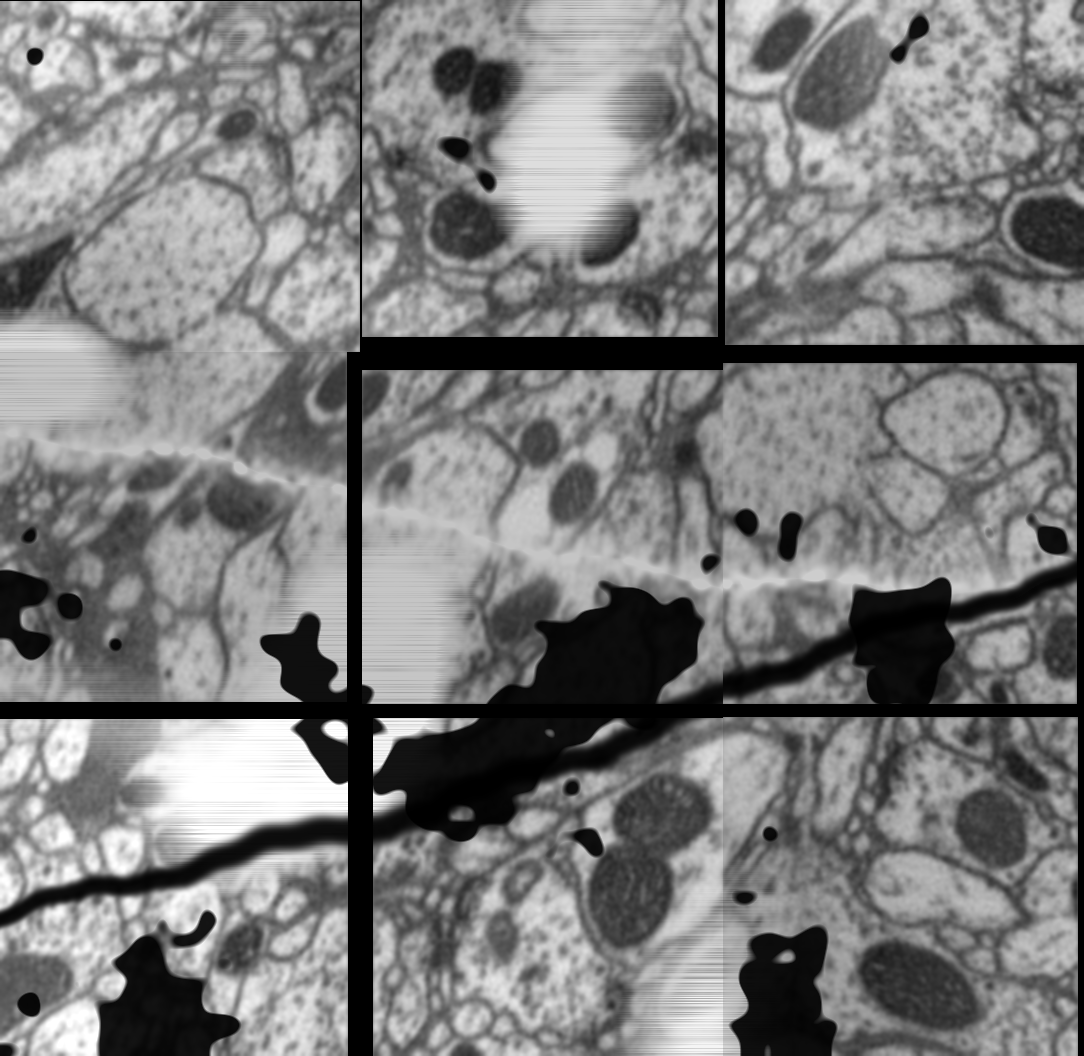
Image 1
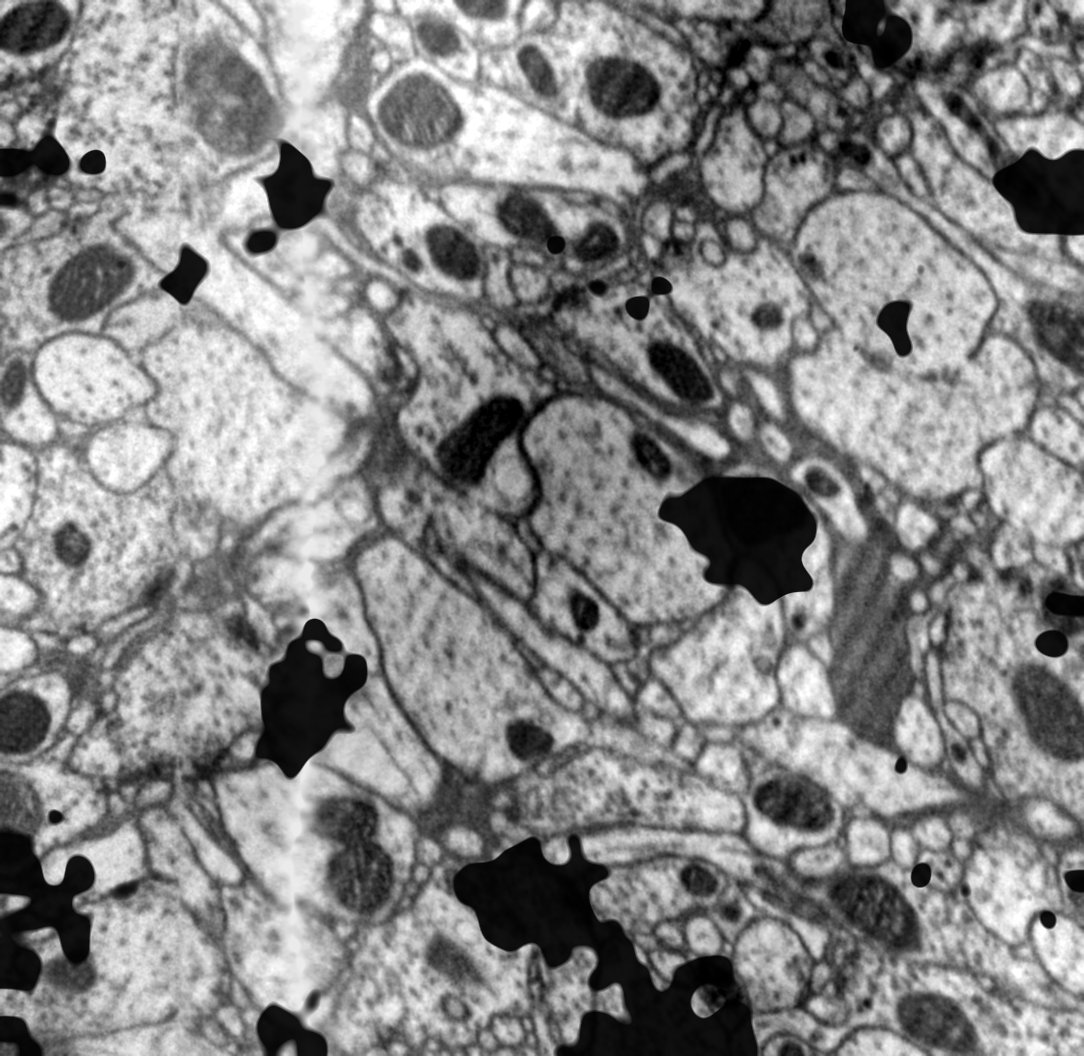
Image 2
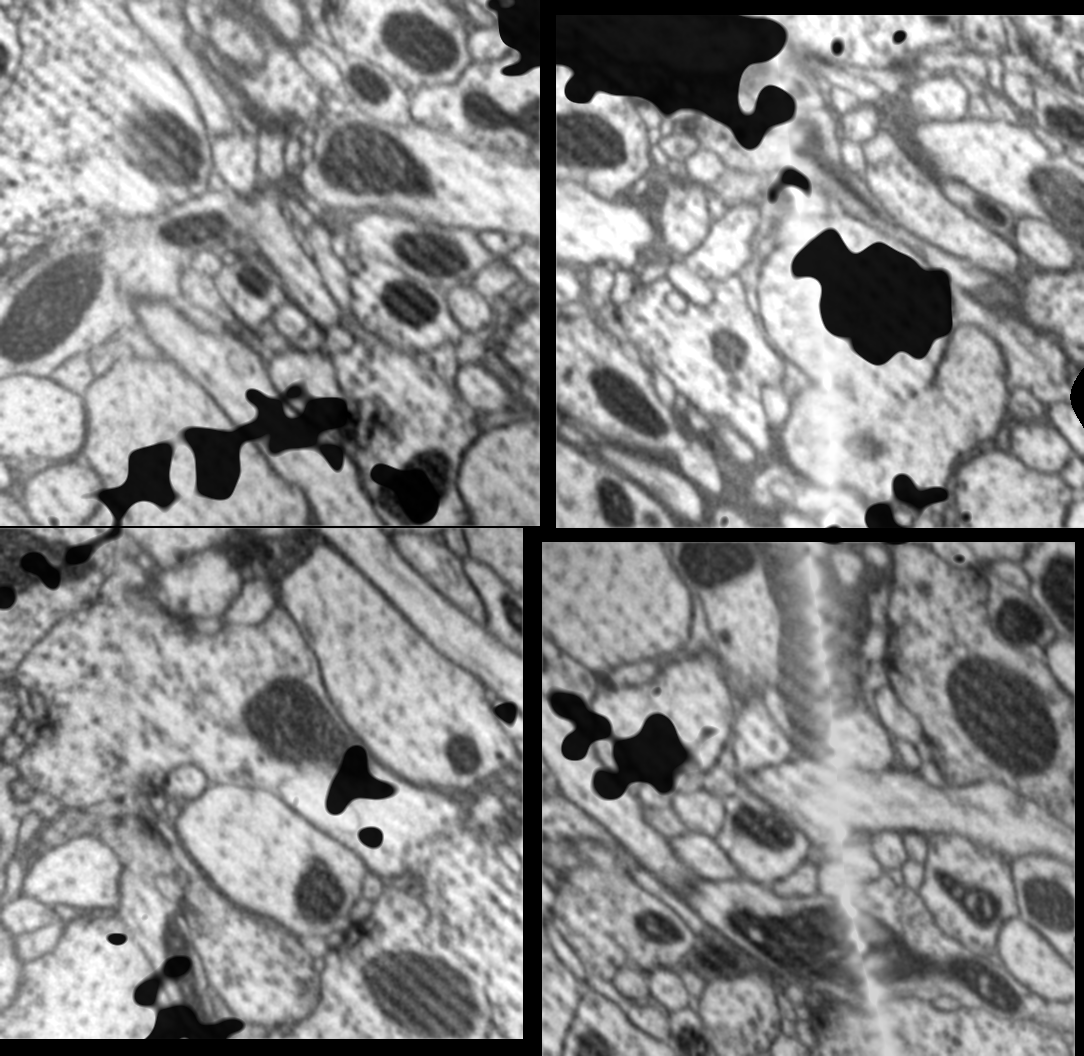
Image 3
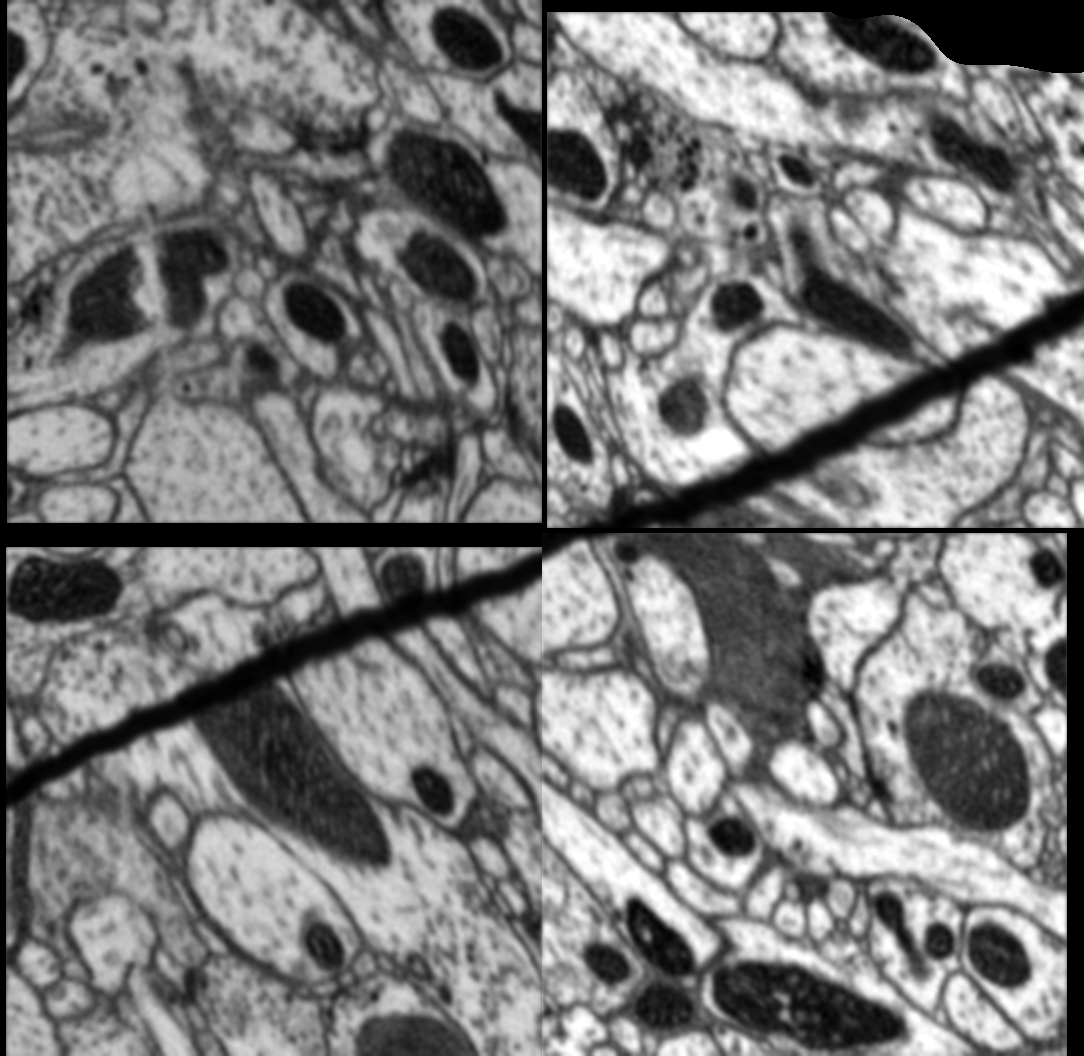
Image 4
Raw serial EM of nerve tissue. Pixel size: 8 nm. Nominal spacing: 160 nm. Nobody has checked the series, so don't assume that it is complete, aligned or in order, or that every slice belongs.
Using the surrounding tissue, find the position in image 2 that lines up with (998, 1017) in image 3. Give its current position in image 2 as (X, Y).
(1029, 1008)

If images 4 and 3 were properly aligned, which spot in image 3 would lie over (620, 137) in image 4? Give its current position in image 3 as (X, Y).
(630, 108)

